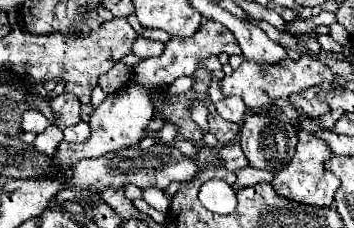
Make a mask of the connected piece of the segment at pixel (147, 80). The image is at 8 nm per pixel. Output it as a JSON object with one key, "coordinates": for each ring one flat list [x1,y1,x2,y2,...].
{"coordinates":[[207,20,205,24,201,24,201,28,191,38,171,38,165,44,165,50,161,56,141,60,137,66,133,66,131,80,127,82,127,86,121,88,119,92,115,92,113,96,107,96,101,102,101,106,97,106,93,110,91,120,89,120,91,136,81,144,61,142,57,146,57,152,51,156,51,160,55,160,55,164,63,164,63,168,71,170,71,168,75,168,75,164,79,160,99,158,107,152,115,152,119,148,129,148,129,146,137,144,145,136,145,130,155,114,153,94,165,90,181,76,193,76,193,72,197,70,197,64,201,60,205,60,209,56,217,56,221,52,225,52,229,56,239,54,239,44,237,44,235,36,227,28,223,28,223,24,219,24,219,22]]}

